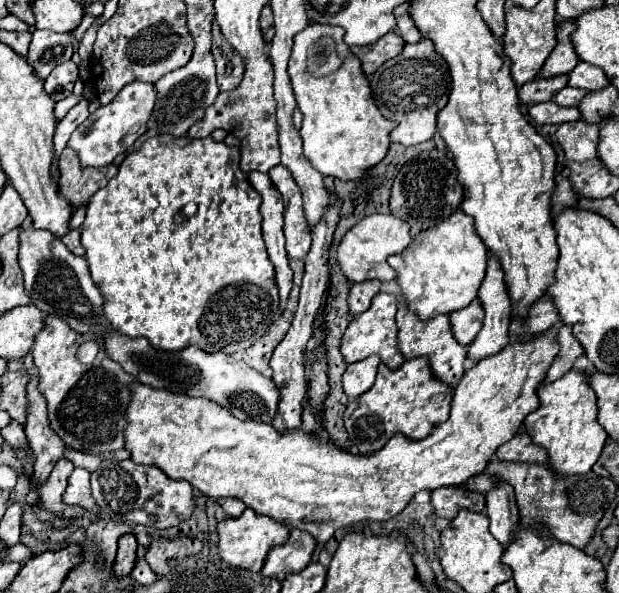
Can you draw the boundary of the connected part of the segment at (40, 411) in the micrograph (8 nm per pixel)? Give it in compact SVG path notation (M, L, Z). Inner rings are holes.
M31 374L27 384L27 412L25 412L25 434L29 440L31 450L37 456L33 476L37 480L45 480L55 466L55 460L63 458L63 442L61 438L49 430L47 420L47 400L39 394L39 376Z

